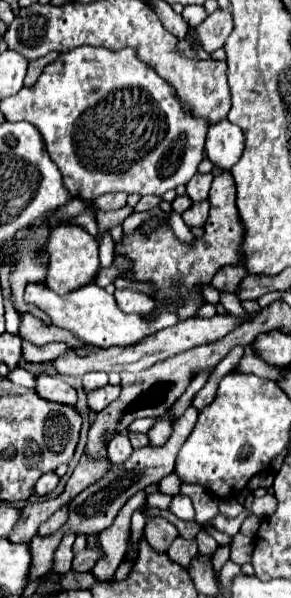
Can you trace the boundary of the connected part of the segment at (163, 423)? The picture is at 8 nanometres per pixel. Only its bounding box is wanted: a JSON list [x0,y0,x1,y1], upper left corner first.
[148,408,174,446]

